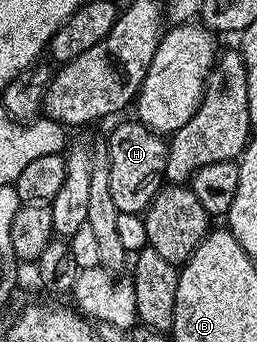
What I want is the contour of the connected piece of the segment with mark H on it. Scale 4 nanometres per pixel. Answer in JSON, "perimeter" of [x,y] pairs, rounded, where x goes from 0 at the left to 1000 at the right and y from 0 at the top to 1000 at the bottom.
{"perimeter":[[[506,345],[471,363],[424,398],[424,541],[432,582],[447,588],[459,620],[560,623],[595,588],[599,553],[560,550],[591,515],[623,518],[642,497],[642,465],[658,447],[658,424],[638,395],[595,386],[529,348]]]}

